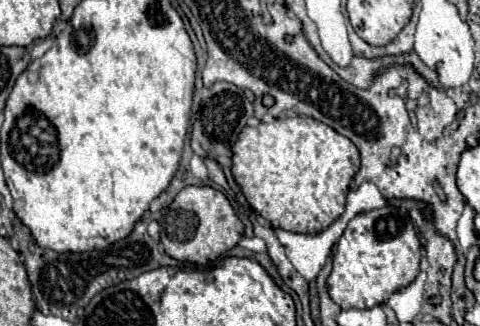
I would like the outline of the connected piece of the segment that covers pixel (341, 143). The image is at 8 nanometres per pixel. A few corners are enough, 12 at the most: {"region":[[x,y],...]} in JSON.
{"region":[[295,112],[233,146],[233,176],[273,228],[345,210],[359,150]]}

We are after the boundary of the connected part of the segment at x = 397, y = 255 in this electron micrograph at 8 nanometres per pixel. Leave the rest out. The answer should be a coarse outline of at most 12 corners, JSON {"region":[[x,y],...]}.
{"region":[[401,204],[357,214],[333,246],[329,296],[373,308],[419,274]]}

